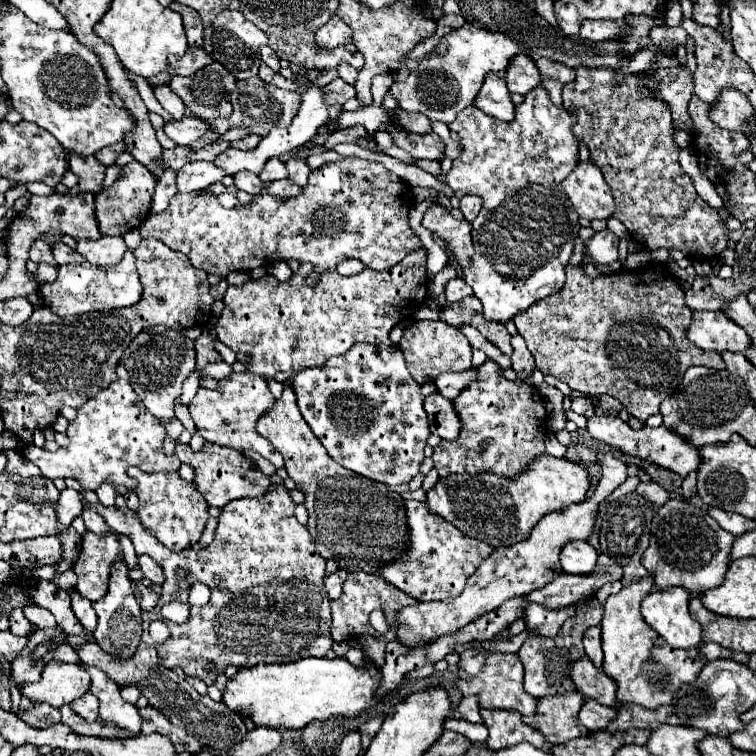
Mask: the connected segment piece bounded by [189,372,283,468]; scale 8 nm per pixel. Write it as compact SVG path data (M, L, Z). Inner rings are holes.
M231 372L229 378L219 380L219 388L217 390L207 390L207 388L199 388L197 396L191 400L189 404L189 412L195 420L197 430L201 432L201 436L209 442L221 444L221 446L229 446L235 450L255 450L259 452L263 458L267 458L275 468L283 466L283 456L271 446L271 442L267 442L267 438L259 436L259 432L255 430L257 420L261 418L261 414L273 406L273 394L267 388L267 382L259 378L259 374L253 372Z

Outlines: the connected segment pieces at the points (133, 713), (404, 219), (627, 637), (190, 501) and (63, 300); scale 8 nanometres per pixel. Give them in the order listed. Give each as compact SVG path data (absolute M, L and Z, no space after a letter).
M83 666L91 676L91 692L99 698L99 718L105 724L115 724L123 730L123 734L115 736L119 740L123 738L135 738L141 734L141 716L135 704L129 704L121 698L119 686L99 668Z
M343 158L339 162L325 164L317 172L311 172L309 184L303 188L303 194L285 200L271 194L259 194L255 196L253 204L225 210L223 206L219 206L217 198L207 194L205 190L201 190L199 194L177 192L165 212L147 216L143 226L139 226L139 234L143 238L163 240L169 248L187 254L195 268L209 274L219 274L221 278L225 278L233 270L249 272L257 266L265 266L269 262L285 262L289 258L299 260L301 264L313 264L315 272L335 270L337 264L345 258L357 258L373 270L389 270L409 252L421 248L419 236L409 228L411 206L411 186L389 172L383 164L361 158Z
M645 576L643 582L621 588L619 594L609 596L605 602L605 614L601 620L603 630L603 672L617 684L617 702L619 704L639 704L649 710L667 706L673 702L675 692L683 684L695 682L699 670L707 664L707 658L701 654L699 646L687 650L675 650L643 622L639 614L641 600L651 592L653 578Z
M131 468L131 476L137 476L135 494L139 498L139 508L135 510L145 530L149 530L163 546L169 550L183 550L201 540L205 524L209 520L207 504L199 492L195 492L193 482L183 480L177 472L141 472Z
M131 250L125 252L125 258L117 266L101 268L91 262L83 262L79 266L59 266L59 280L53 284L43 284L39 288L43 304L55 310L59 316L67 314L85 314L95 310L113 310L123 306L133 306L141 298L139 274L135 270L135 256Z

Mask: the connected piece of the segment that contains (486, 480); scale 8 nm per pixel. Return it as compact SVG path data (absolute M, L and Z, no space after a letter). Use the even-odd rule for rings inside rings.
M545 454L535 458L535 462L515 478L497 474L453 474L451 478L441 478L435 488L427 492L427 506L433 514L443 516L471 538L501 548L529 538L531 530L545 514L561 512L569 504L583 502L589 484L585 466Z

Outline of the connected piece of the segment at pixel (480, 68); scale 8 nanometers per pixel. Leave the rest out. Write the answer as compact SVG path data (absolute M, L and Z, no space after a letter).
M469 22L459 30L449 32L445 38L449 42L445 56L431 56L423 60L415 72L411 72L403 82L395 82L389 92L399 100L397 108L405 112L421 112L429 120L443 120L445 124L451 124L463 108L473 104L485 74L493 72L493 68L497 68L497 74L503 74L511 58L525 50L507 34L475 28Z

